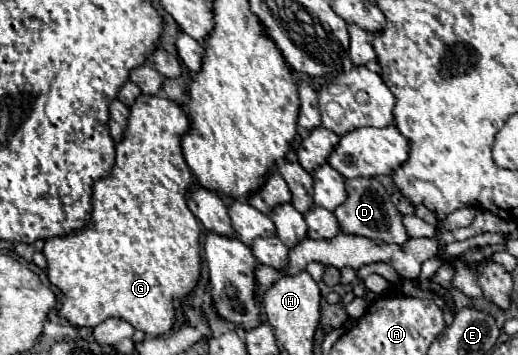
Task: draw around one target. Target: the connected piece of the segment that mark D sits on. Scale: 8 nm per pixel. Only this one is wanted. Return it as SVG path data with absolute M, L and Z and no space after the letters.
M362 177L346 179L346 193L348 199L334 211L342 233L354 233L354 235L378 239L384 243L398 243L398 245L408 241L408 233L398 217L396 207L390 201L390 195L376 179L362 179Z

